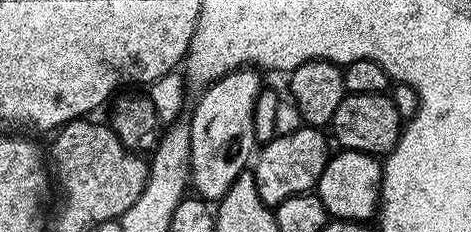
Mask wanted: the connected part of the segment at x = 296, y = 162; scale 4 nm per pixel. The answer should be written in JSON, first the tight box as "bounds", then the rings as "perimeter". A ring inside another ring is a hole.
{"bounds":[253,126,329,206],"perimeter":[[[299,126],[296,132],[291,132],[288,136],[276,135],[275,139],[262,145],[258,153],[259,161],[257,156],[253,171],[257,190],[264,202],[274,206],[285,202],[285,198],[290,196],[310,192],[318,185],[319,176],[325,170],[329,159],[328,137],[323,137],[322,134],[324,133],[318,127]]]}

